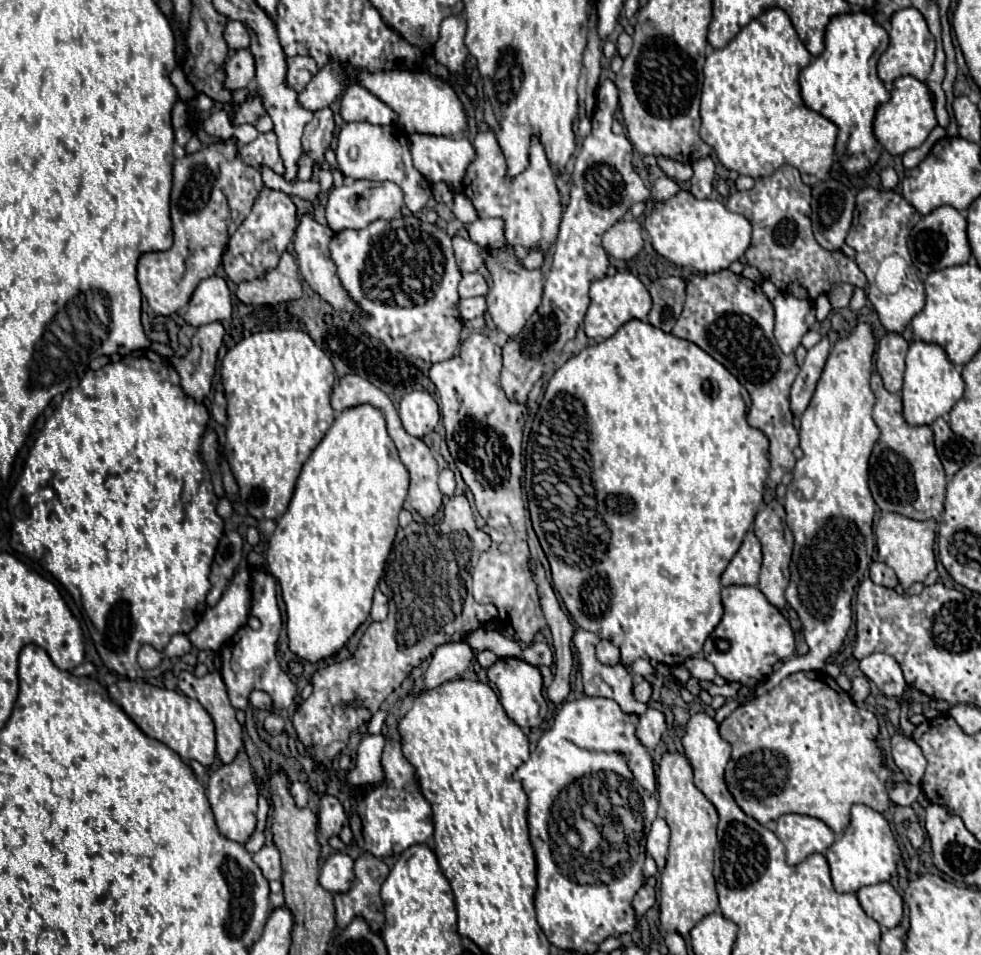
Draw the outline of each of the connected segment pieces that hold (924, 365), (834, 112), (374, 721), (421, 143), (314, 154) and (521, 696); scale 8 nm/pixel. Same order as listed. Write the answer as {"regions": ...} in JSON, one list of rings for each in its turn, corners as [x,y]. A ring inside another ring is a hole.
{"regions":[[[[916,339],[906,355],[906,373],[902,387],[904,419],[910,425],[930,425],[938,417],[948,415],[950,409],[960,401],[962,393],[964,381],[954,363],[946,357],[946,351],[936,343],[924,343]]],[[[848,13],[830,21],[824,43],[824,53],[800,71],[800,93],[808,109],[830,119],[840,129],[838,145],[846,145],[840,167],[852,177],[864,177],[882,153],[882,145],[874,141],[874,109],[878,109],[882,101],[890,101],[890,93],[880,81],[876,65],[888,47],[888,33],[870,13]]],[[[382,707],[382,709],[380,709],[380,711],[370,719],[370,723],[368,723],[368,733],[380,733],[382,723],[384,723],[386,717],[388,717],[388,709]]],[[[410,135],[410,151],[414,167],[430,183],[450,183],[454,191],[460,191],[460,181],[466,167],[474,159],[474,147],[468,139],[450,139],[442,135]]],[[[330,107],[314,111],[314,119],[306,123],[304,137],[302,137],[302,159],[298,179],[310,179],[312,167],[324,161],[324,149],[330,147],[334,139],[334,115]]],[[[506,657],[506,659],[498,659],[488,669],[488,679],[498,687],[500,703],[502,703],[506,715],[516,725],[526,729],[526,727],[538,727],[544,721],[548,705],[546,705],[546,699],[542,695],[544,681],[542,681],[542,673],[538,671],[538,667],[534,667],[522,659],[516,659],[516,657]]]]}

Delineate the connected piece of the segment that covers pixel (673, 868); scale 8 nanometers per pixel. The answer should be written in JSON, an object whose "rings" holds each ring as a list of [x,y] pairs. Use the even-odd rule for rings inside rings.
{"rings":[[[668,751],[662,755],[658,771],[658,801],[672,831],[668,861],[660,877],[660,925],[666,931],[688,935],[690,929],[708,913],[718,909],[714,887],[714,845],[718,815],[706,795],[694,785],[694,769],[684,753]]]}

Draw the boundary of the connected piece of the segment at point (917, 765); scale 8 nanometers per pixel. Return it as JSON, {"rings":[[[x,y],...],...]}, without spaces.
{"rings":[[[894,733],[892,735],[892,757],[898,769],[906,775],[908,783],[918,785],[922,781],[922,775],[926,769],[926,757],[912,737],[906,737],[904,733]]]}

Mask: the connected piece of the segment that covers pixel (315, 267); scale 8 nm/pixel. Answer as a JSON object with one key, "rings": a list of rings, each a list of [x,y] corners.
{"rings":[[[304,213],[298,219],[298,227],[296,227],[296,235],[294,235],[294,249],[296,249],[296,257],[298,257],[298,267],[300,267],[300,273],[302,273],[304,281],[316,293],[320,293],[322,299],[326,299],[336,311],[348,313],[350,317],[356,317],[358,315],[356,303],[348,297],[348,293],[342,289],[338,277],[334,275],[334,261],[330,259],[330,253],[328,253],[328,243],[332,239],[332,235],[334,233],[328,227],[320,225],[310,213]]]}

